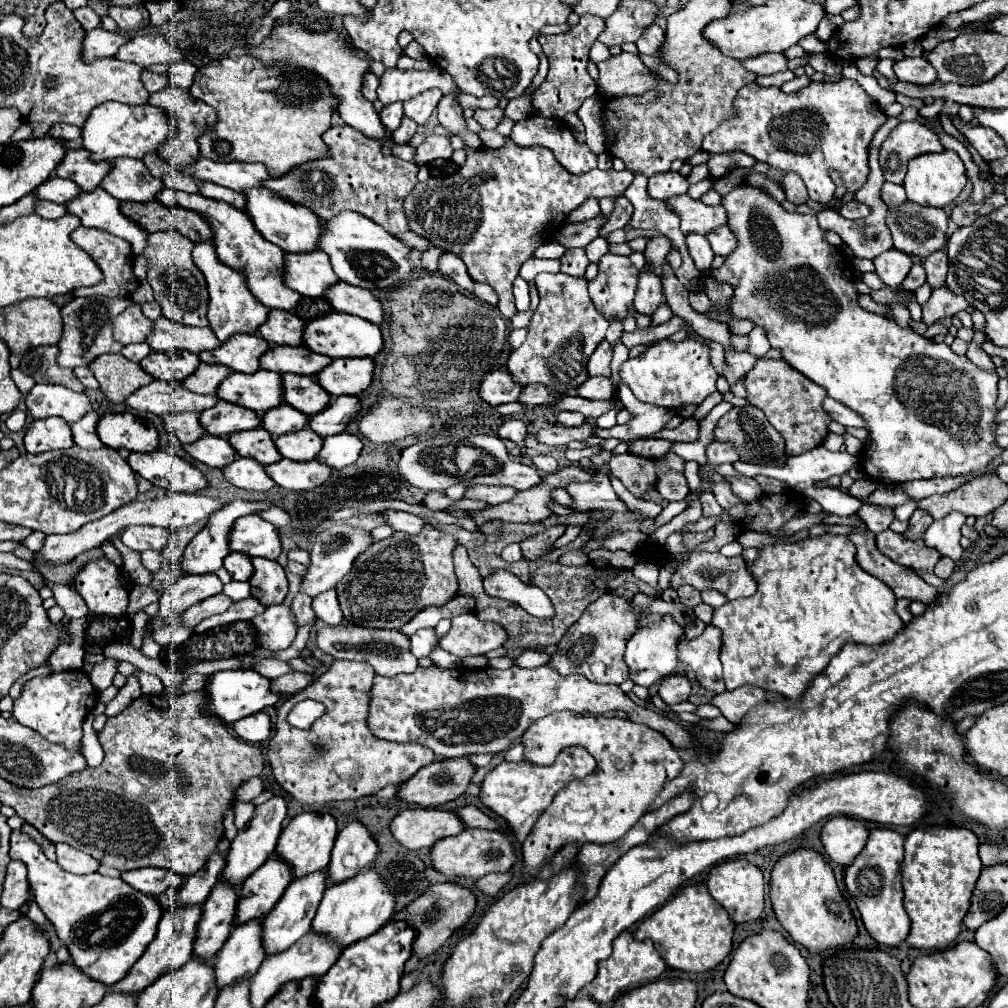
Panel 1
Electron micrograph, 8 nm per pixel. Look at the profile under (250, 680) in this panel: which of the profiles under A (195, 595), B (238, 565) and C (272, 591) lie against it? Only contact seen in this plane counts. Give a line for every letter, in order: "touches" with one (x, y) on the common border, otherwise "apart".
A: apart
B: apart
C: apart

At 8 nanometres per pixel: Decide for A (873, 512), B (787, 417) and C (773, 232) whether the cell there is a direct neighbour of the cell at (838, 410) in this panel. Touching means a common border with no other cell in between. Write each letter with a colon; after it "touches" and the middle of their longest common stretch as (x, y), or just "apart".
A: apart
B: touches (825, 410)
C: touches (848, 407)

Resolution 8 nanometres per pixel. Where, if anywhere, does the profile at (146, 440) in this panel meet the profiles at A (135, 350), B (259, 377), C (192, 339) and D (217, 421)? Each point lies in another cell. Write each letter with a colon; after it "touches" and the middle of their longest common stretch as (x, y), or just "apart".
A: apart
B: apart
C: apart
D: apart

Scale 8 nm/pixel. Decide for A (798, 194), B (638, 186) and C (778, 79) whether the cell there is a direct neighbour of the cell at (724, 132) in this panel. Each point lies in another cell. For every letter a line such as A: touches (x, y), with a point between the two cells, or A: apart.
A: touches (799, 177)
B: apart
C: touches (766, 86)

